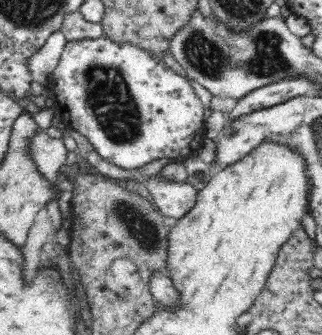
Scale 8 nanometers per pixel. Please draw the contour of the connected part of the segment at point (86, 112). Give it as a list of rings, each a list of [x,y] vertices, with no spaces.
[[[106,35],[66,42],[57,66],[50,75],[49,90],[51,97],[54,99],[56,110],[62,113],[62,117],[68,121],[70,129],[80,132],[80,134],[88,138],[89,143],[102,159],[120,167],[120,169],[138,169],[158,159],[190,157],[198,151],[199,141],[205,136],[204,105],[202,105],[202,101],[196,95],[192,86],[190,86],[190,82],[166,66],[162,58],[156,56],[154,52],[138,47],[132,42],[116,42],[115,39]]]

